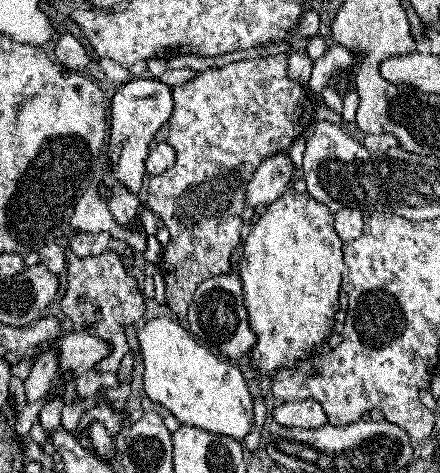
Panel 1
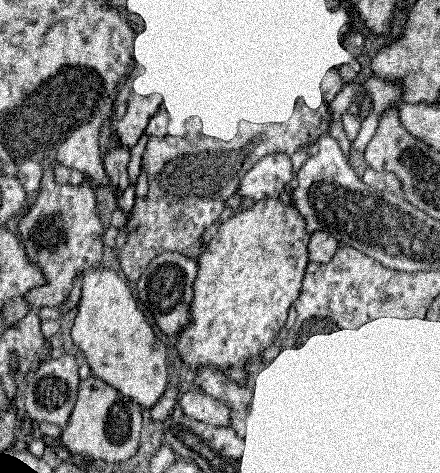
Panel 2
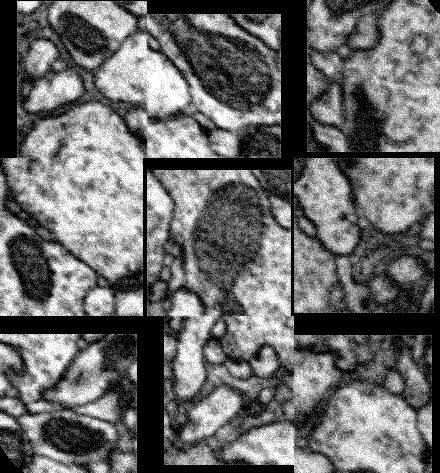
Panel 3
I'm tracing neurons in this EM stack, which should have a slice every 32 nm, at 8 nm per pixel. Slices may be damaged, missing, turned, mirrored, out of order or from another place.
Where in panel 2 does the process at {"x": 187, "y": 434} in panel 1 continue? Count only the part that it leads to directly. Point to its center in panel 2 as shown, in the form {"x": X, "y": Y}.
{"x": 103, "y": 426}

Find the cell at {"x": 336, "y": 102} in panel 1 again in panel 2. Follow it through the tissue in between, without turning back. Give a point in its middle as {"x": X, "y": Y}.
{"x": 352, "y": 124}

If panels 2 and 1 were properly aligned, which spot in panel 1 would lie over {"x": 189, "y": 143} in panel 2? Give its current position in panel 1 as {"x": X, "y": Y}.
{"x": 190, "y": 170}

